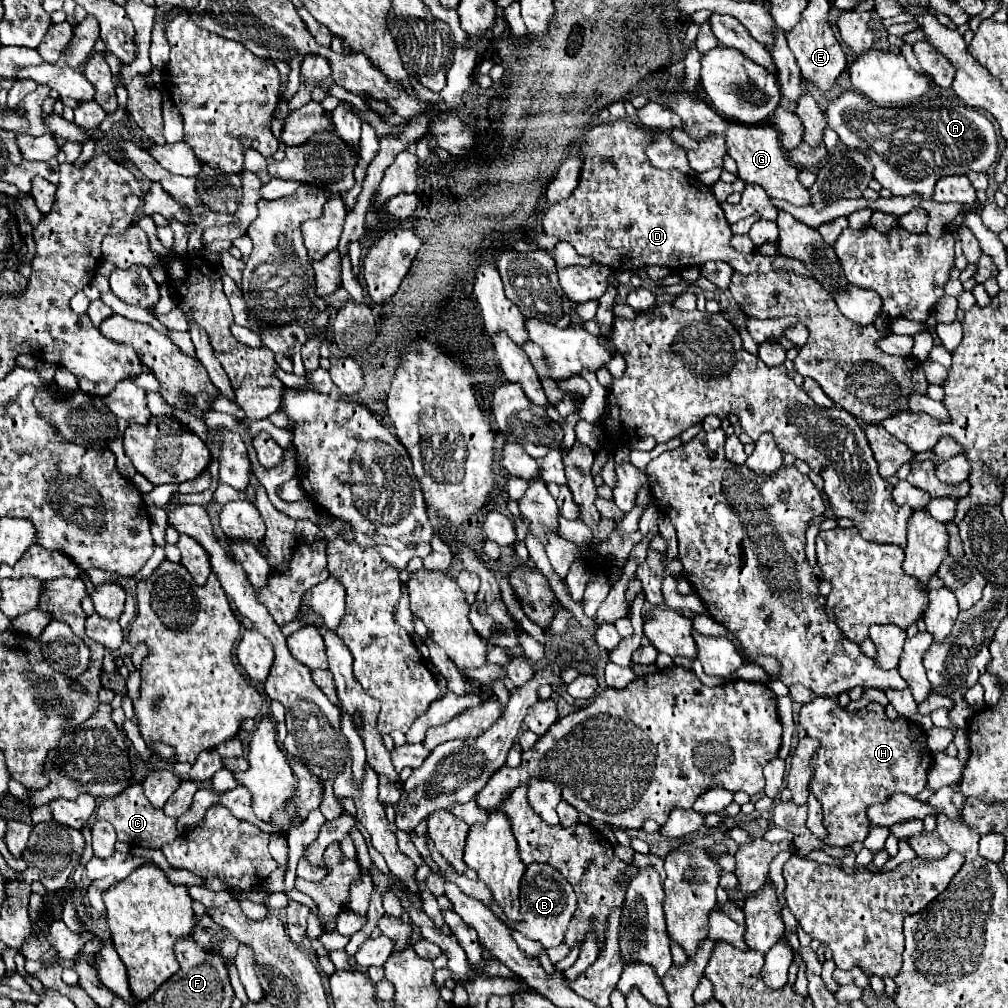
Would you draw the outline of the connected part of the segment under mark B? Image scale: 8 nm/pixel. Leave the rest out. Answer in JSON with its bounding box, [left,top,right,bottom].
[514,862,576,948]

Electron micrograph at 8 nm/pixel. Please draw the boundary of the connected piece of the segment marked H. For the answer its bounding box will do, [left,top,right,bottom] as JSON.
[798,696,932,846]

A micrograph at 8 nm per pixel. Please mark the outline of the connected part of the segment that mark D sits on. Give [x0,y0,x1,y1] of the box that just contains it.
[544,120,812,276]

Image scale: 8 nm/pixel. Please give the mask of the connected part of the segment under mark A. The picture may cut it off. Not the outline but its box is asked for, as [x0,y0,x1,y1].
[826,92,998,200]

